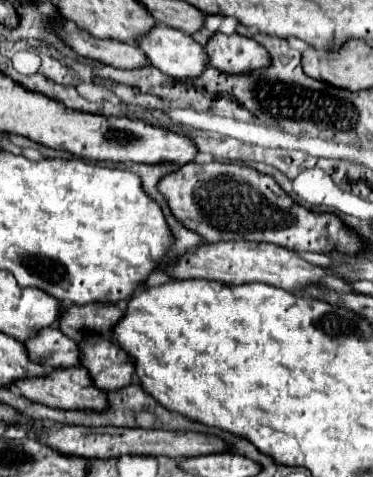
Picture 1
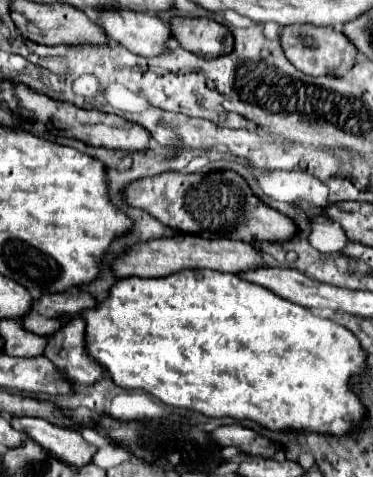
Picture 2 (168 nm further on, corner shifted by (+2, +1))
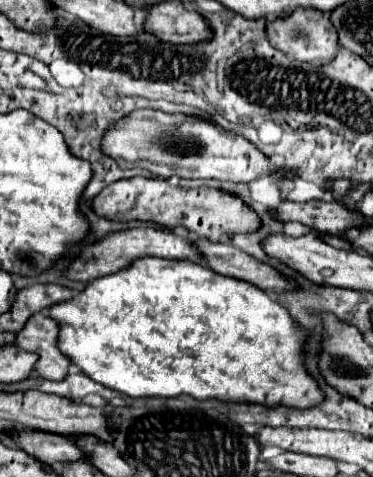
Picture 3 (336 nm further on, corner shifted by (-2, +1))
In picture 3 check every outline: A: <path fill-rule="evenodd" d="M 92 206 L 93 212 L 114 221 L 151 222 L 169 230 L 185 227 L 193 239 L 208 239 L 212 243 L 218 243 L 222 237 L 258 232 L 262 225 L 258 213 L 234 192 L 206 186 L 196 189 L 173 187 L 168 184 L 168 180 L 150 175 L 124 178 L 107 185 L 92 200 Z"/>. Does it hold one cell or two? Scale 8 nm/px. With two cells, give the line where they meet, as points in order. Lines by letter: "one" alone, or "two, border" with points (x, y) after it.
A: one

